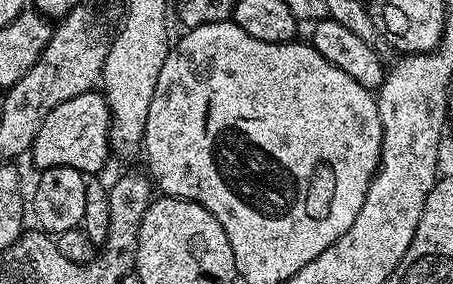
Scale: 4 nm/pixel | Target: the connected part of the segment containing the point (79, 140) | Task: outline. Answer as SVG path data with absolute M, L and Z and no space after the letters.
M104 92L75 95L75 99L67 99L67 103L59 103L59 107L51 110L35 135L32 157L41 171L51 167L71 167L86 175L97 175L111 161L109 104L105 102Z

